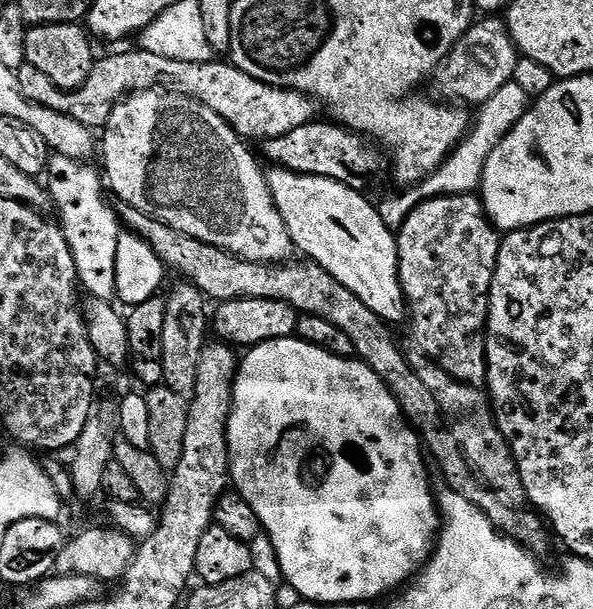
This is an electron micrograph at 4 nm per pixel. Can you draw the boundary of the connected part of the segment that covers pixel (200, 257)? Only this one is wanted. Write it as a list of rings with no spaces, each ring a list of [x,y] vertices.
[[[121,204],[118,209],[121,226],[129,233],[136,233],[143,241],[162,258],[165,266],[172,269],[183,280],[188,281],[198,291],[204,293],[209,302],[237,301],[238,299],[278,299],[282,303],[290,303],[297,314],[309,313],[318,315],[318,319],[326,319],[326,323],[334,323],[354,343],[356,357],[370,366],[374,375],[382,379],[382,383],[394,395],[400,404],[400,410],[409,425],[416,430],[421,442],[425,445],[429,456],[436,461],[442,471],[443,484],[450,490],[461,495],[482,510],[500,533],[513,538],[521,546],[535,556],[543,557],[550,549],[549,530],[545,527],[543,518],[535,512],[508,505],[495,492],[488,488],[480,478],[476,477],[467,459],[462,455],[454,435],[451,435],[444,425],[444,416],[435,401],[434,395],[414,375],[408,365],[405,350],[400,350],[396,337],[392,334],[393,326],[384,321],[354,291],[342,287],[330,271],[311,259],[289,259],[283,263],[263,265],[257,261],[247,261],[238,255],[228,253],[225,249],[214,247],[210,243],[202,243],[202,239],[194,239],[182,231],[174,231],[166,223],[154,219],[146,211],[138,211],[138,207]]]

